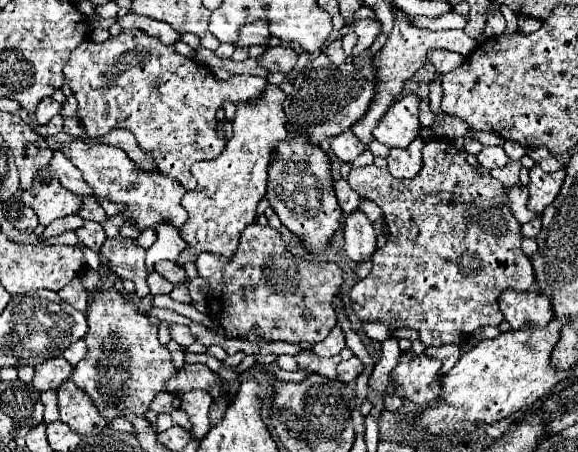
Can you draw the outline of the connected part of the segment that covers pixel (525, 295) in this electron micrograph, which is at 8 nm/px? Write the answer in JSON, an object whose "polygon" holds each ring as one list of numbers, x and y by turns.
{"polygon":[[505,291,499,297,499,309,509,321,511,329,525,327,543,327,553,319,551,297,533,291]]}

